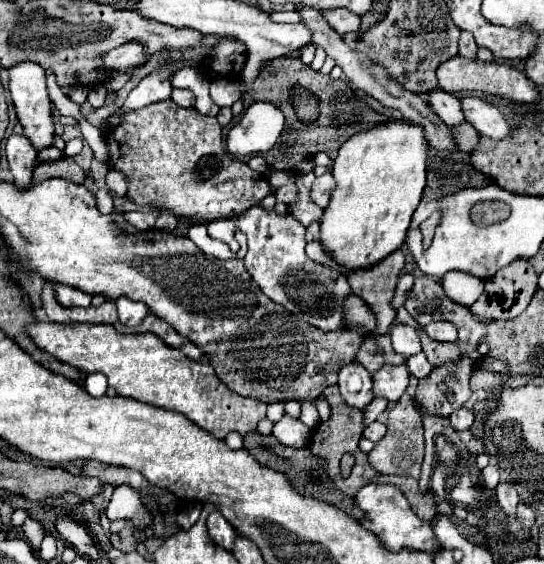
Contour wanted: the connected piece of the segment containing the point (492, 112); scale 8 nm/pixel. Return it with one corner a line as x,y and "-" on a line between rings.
461,95
459,99
461,99
465,121
471,123
479,135
485,135
497,141
509,135
509,123
495,105
473,95

